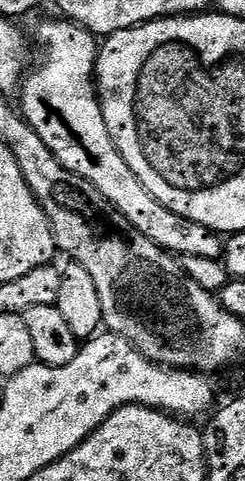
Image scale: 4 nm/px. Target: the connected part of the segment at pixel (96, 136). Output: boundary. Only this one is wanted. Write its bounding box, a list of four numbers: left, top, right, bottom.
[18,19,225,260]

